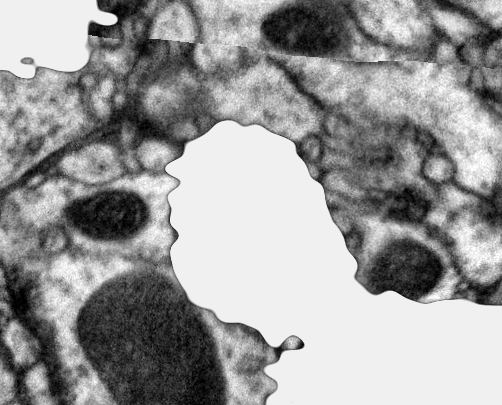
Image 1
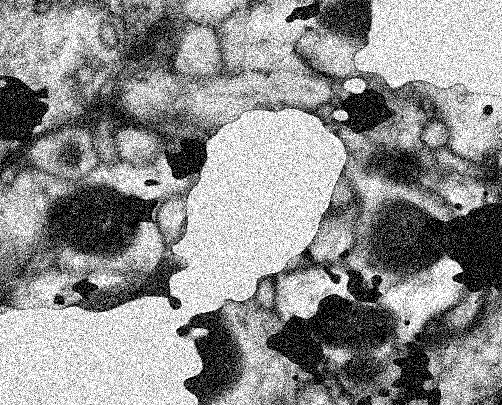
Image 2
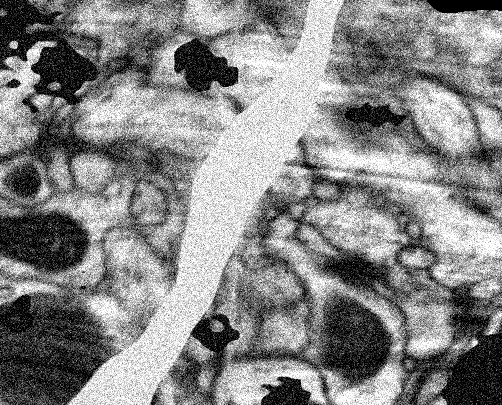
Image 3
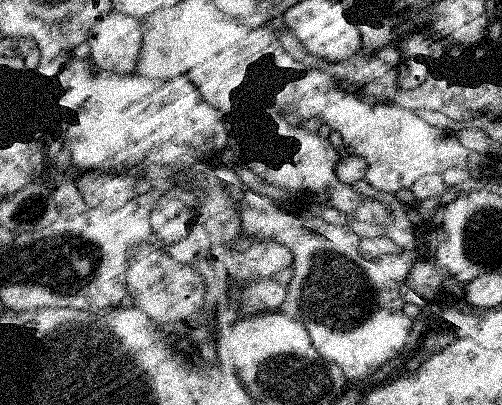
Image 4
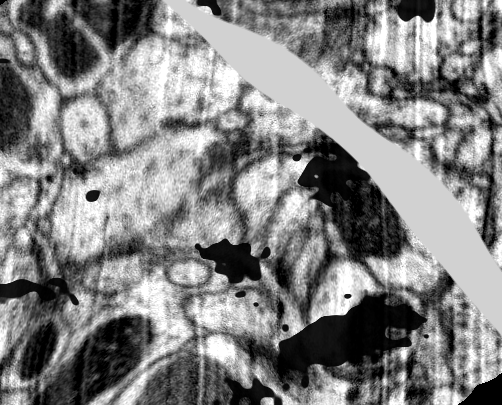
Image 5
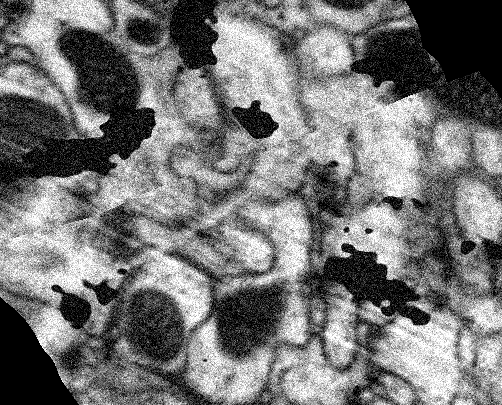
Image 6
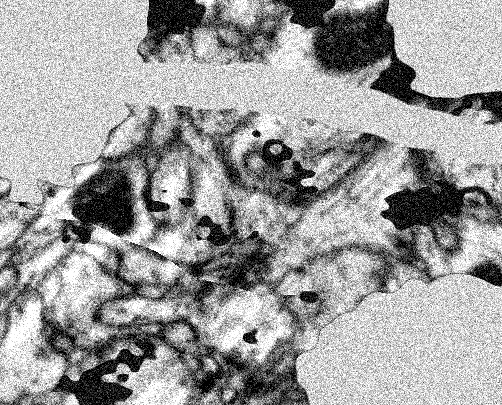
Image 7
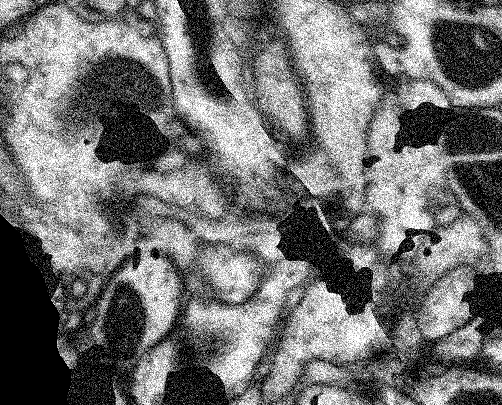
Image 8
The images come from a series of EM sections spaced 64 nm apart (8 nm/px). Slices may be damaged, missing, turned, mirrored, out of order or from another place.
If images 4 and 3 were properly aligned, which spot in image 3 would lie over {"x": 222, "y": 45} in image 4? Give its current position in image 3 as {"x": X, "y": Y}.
{"x": 325, "y": 107}

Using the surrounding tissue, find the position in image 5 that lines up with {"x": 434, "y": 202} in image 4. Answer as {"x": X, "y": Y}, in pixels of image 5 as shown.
{"x": 466, "y": 77}

